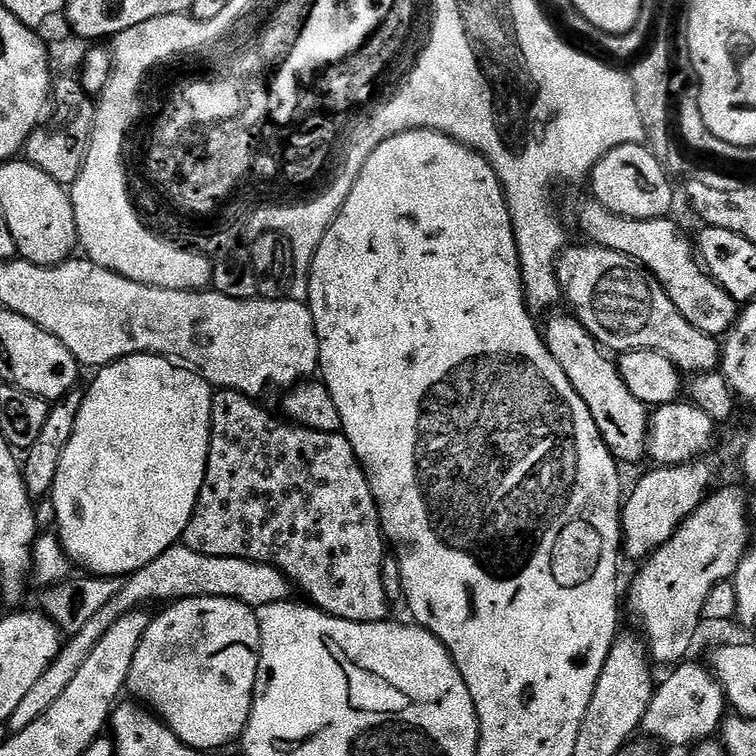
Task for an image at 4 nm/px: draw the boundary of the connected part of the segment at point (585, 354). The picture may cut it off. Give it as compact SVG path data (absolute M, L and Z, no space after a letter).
M571 314L550 317L548 325L543 325L542 335L544 345L554 354L554 362L562 366L562 374L570 378L570 386L586 402L586 410L590 410L590 418L594 418L594 426L598 426L598 434L602 434L602 442L606 442L612 457L624 466L643 461L648 451L650 408L626 390L617 361Z

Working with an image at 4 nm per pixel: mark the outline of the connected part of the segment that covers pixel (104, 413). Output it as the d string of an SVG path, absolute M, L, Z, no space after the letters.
M137 354L116 360L99 369L93 376L96 377L93 378L92 385L86 388L84 401L78 410L78 422L74 422L74 434L70 434L70 442L66 442L62 462L58 466L58 478L54 478L50 501L52 500L52 508L56 511L56 524L61 528L61 532L58 532L60 545L73 565L80 567L81 564L84 567L83 571L93 576L127 578L154 558L158 558L158 554L181 543L186 526L196 509L208 465L214 389L199 372L165 357L147 354Z

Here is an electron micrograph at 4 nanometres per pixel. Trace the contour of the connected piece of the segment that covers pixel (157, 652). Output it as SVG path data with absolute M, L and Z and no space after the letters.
M209 596L177 600L164 610L149 623L138 654L134 654L127 691L132 691L139 703L155 712L187 748L208 754L211 748L224 748L231 740L239 741L250 718L252 691L258 678L260 623L255 611L237 600Z

